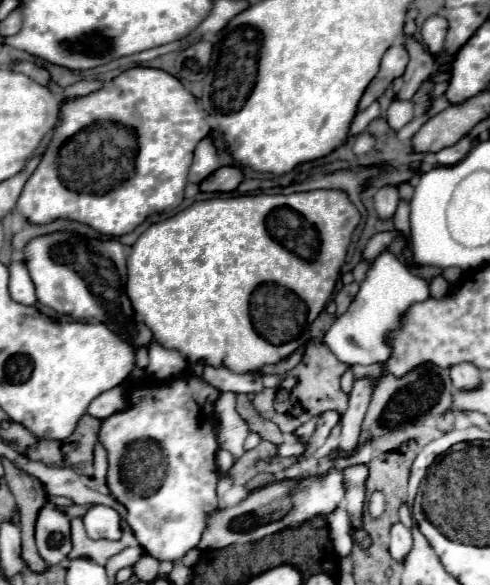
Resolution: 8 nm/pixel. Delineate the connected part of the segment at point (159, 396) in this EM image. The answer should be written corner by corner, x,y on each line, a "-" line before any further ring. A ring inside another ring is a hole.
183,376
169,382
147,382
131,392
131,406
103,420
99,440
109,452
107,488
127,508
127,522
139,544
157,560
179,562
189,550
199,546
205,530
205,518
217,508
217,466
215,452
219,448
213,434
213,404
219,390
199,376

